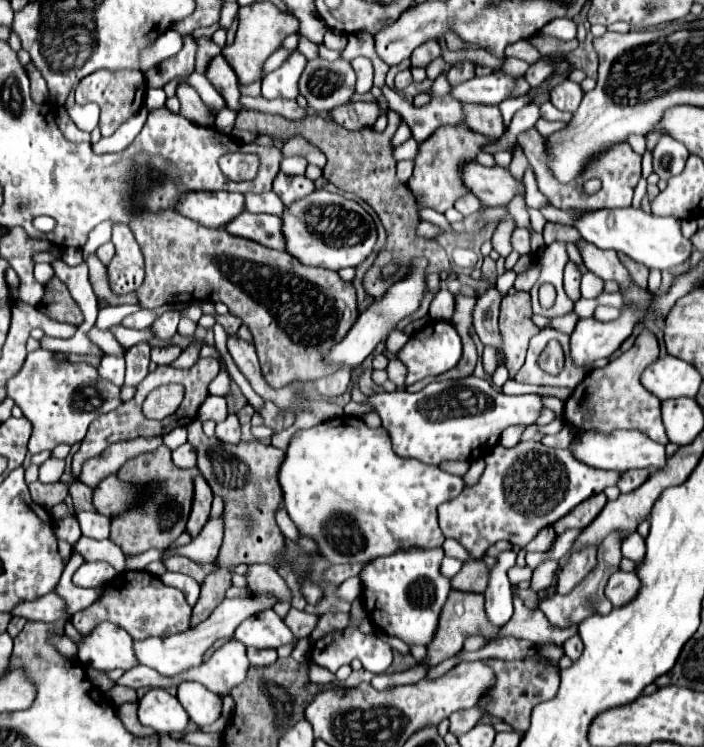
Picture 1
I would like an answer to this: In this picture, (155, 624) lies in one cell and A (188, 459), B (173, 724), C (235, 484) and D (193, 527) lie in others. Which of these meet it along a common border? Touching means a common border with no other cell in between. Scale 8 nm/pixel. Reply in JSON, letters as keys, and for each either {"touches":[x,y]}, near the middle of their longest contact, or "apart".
{"A":"apart","B":"apart","C":{"touches":[190,617]},"D":"apart"}

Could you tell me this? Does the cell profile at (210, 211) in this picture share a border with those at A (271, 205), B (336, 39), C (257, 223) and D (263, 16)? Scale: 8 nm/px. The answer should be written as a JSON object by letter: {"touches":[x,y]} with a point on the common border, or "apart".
{"A":{"touches":[243,201]},"B":"apart","C":{"touches":[232,219]},"D":"apart"}

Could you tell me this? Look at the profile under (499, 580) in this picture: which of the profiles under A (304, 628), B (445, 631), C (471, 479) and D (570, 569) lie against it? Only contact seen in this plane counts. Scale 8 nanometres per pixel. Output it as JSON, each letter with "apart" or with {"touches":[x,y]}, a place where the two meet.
{"A":"apart","B":{"touches":[486,613]},"C":"apart","D":"apart"}

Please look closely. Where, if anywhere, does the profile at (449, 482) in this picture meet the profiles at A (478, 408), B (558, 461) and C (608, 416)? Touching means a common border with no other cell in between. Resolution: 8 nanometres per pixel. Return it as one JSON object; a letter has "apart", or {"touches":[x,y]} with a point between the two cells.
{"A":{"touches":[401,456]},"B":{"touches":[437,511]},"C":"apart"}

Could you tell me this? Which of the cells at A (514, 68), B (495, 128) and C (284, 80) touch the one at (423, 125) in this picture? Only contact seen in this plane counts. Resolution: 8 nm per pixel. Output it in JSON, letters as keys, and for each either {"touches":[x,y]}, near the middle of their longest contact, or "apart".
{"A":"apart","B":{"touches":[462,111]},"C":"apart"}

